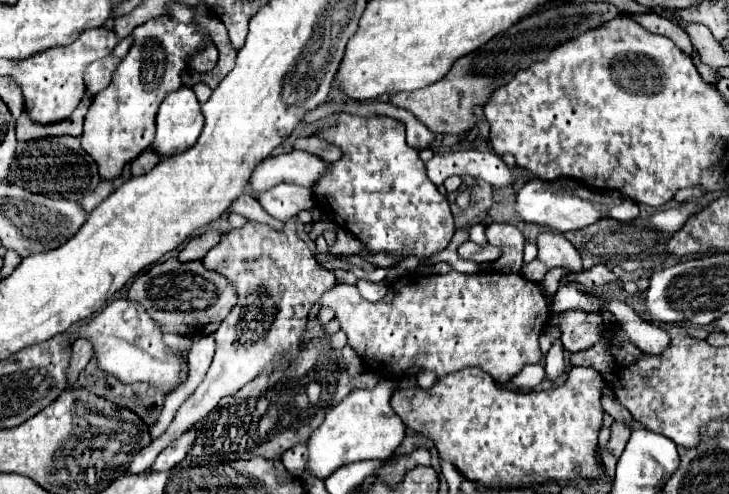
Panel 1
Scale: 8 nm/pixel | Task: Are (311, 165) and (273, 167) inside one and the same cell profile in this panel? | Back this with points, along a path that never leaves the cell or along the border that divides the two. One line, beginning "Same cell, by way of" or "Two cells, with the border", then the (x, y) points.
Same cell, by way of (293, 172)

